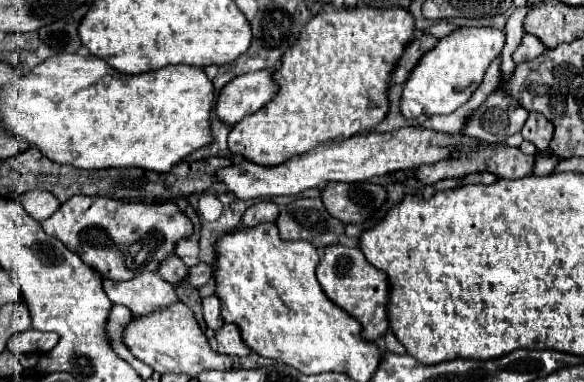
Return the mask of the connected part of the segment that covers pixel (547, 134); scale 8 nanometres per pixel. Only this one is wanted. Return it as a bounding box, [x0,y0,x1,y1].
[520,112,554,152]

